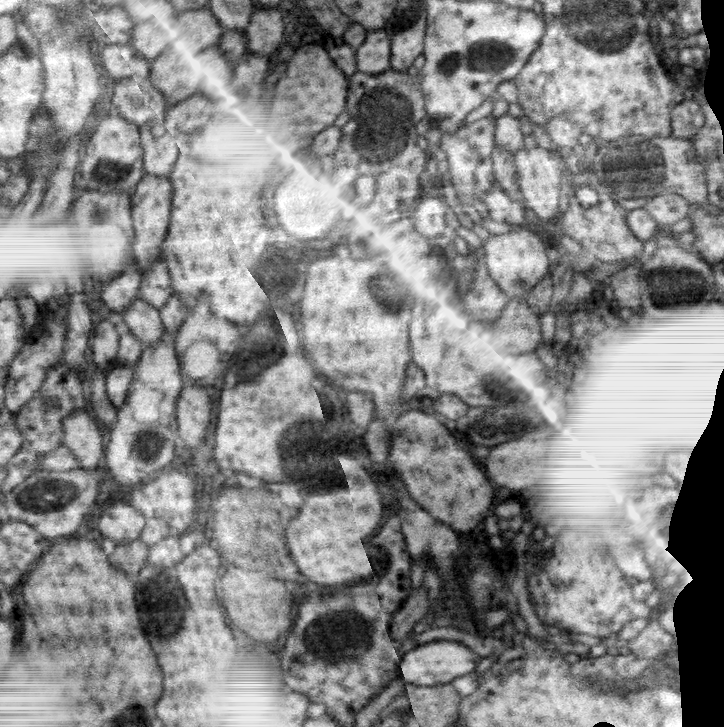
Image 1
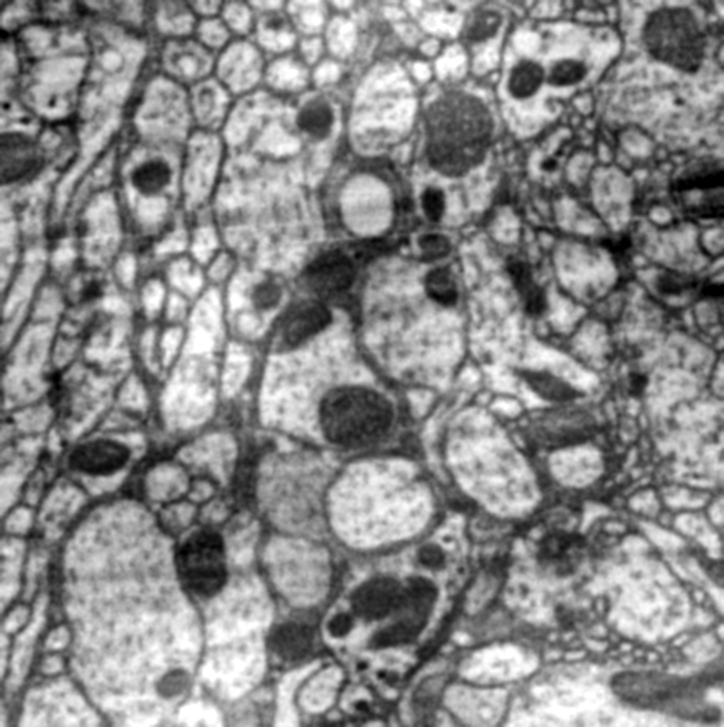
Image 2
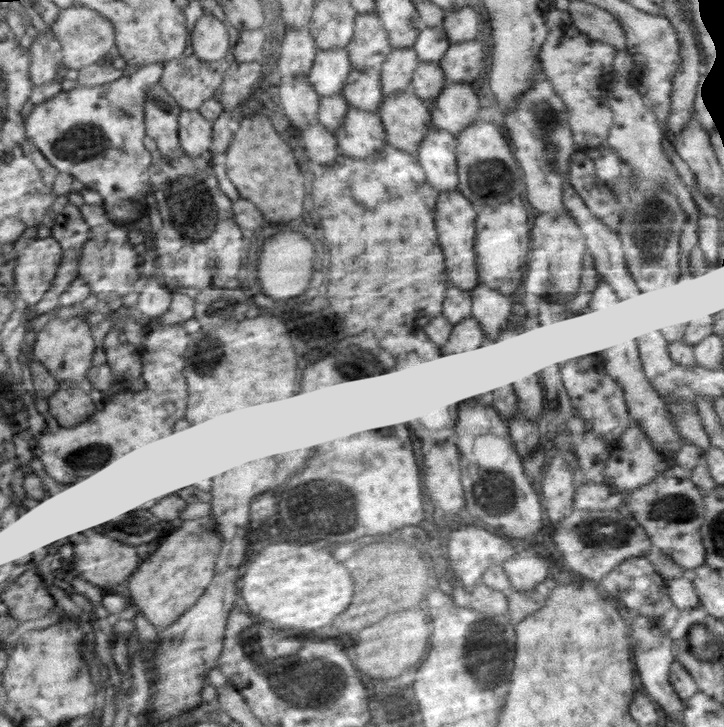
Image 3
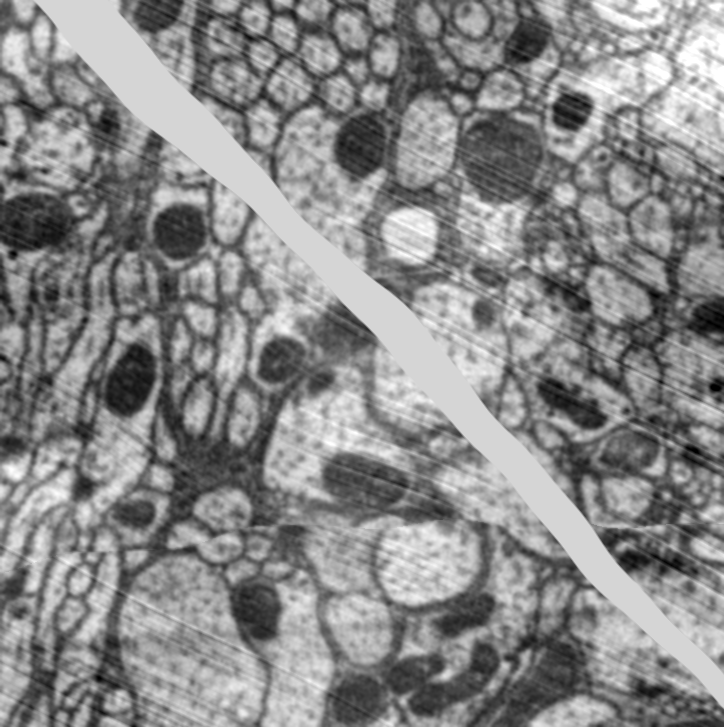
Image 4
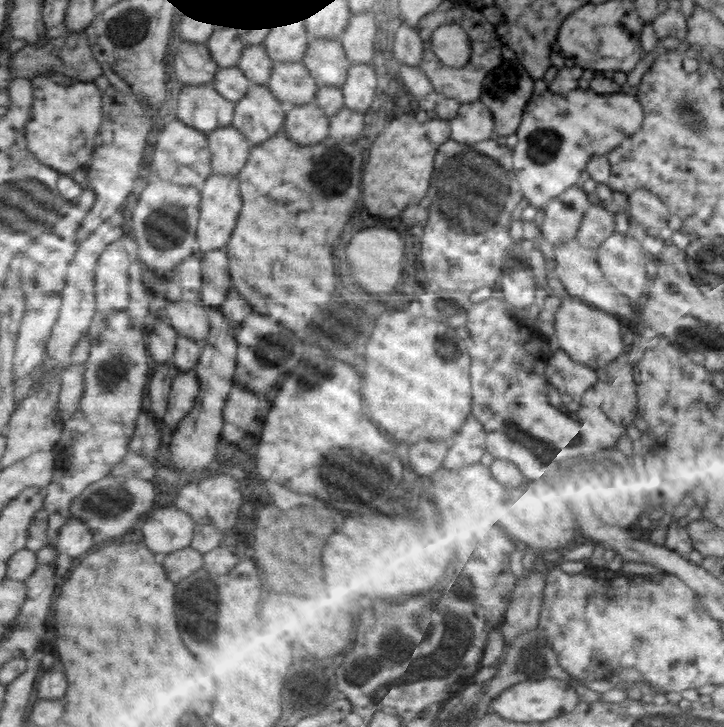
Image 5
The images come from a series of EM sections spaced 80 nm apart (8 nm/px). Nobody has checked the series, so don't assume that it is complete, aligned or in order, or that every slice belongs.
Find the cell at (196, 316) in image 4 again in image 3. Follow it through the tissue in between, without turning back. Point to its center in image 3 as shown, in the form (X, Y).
(465, 338)

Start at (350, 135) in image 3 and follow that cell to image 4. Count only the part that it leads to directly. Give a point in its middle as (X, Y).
(339, 95)

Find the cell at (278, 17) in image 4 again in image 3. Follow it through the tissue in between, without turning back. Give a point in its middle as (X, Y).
(396, 69)

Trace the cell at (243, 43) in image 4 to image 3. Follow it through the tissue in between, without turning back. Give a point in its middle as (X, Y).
(462, 62)

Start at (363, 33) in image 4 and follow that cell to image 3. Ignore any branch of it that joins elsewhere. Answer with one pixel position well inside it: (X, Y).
(330, 67)

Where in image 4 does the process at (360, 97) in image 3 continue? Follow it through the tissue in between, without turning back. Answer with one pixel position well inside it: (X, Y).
(321, 54)

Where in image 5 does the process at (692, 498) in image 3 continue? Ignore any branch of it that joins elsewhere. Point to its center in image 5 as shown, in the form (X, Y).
(10, 536)

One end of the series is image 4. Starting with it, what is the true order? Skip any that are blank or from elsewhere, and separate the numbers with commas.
4, 5, 2, 1, 3

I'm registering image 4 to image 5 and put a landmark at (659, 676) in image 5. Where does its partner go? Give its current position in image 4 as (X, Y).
(691, 684)

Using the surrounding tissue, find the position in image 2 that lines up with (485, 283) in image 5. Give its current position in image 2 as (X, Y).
(474, 218)

